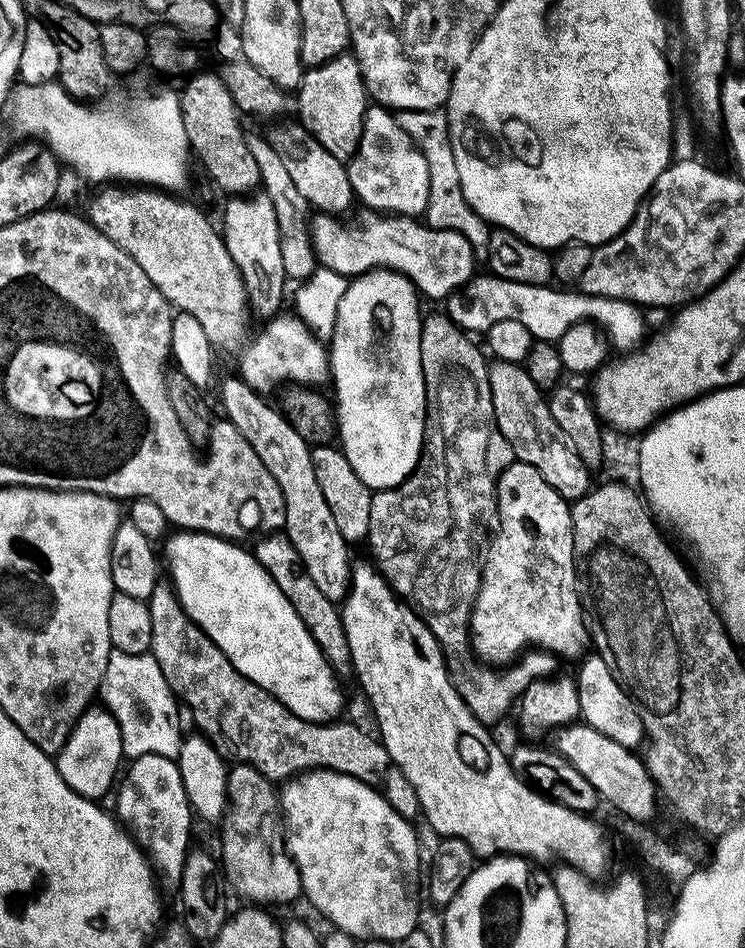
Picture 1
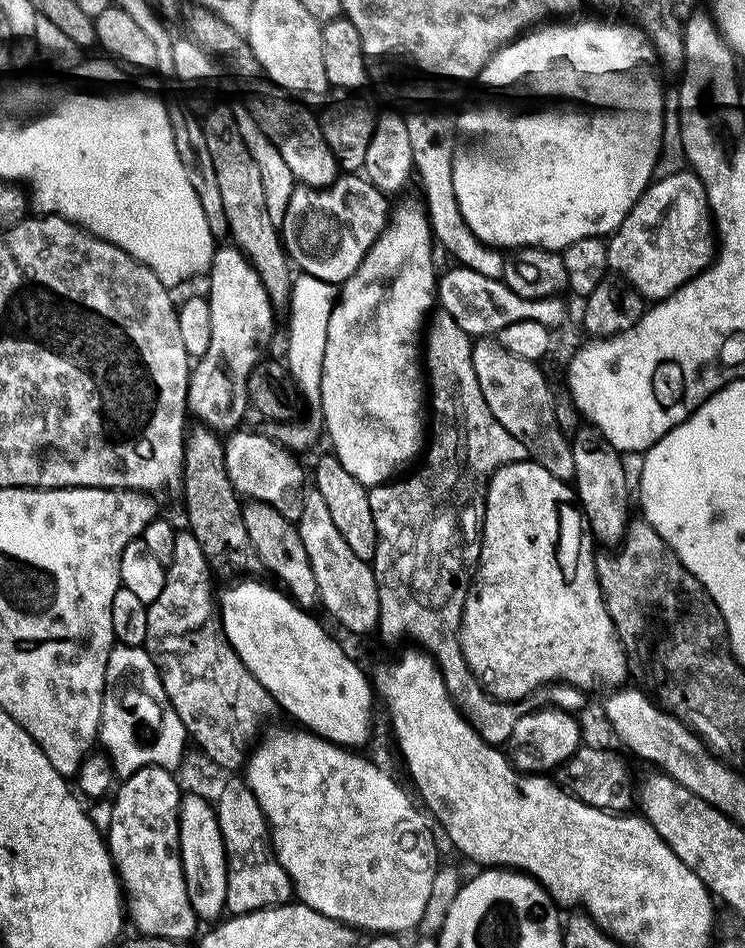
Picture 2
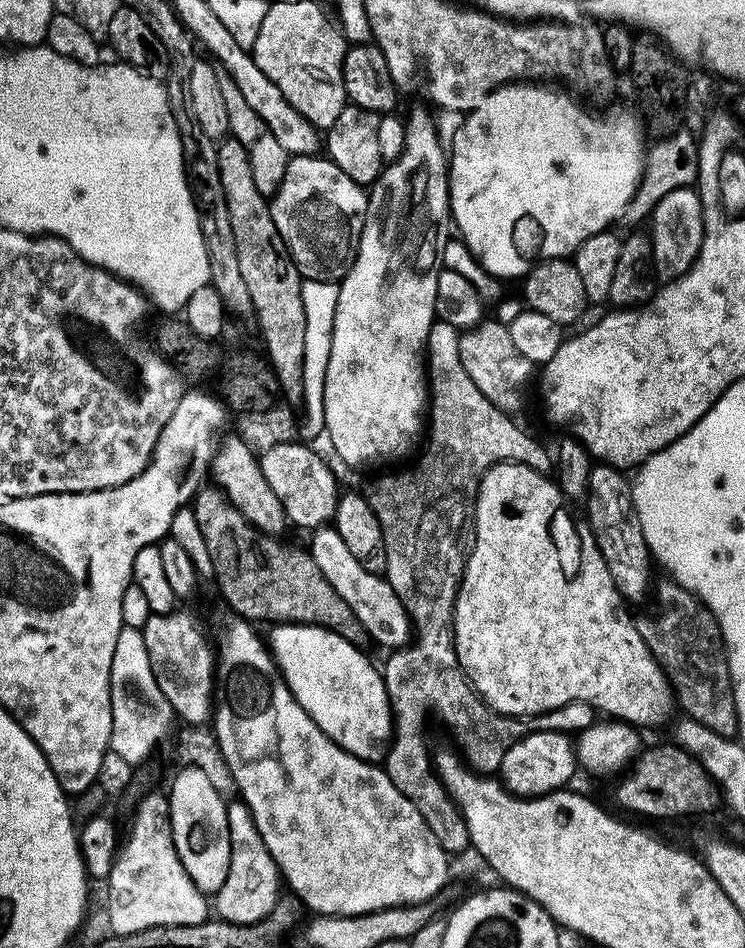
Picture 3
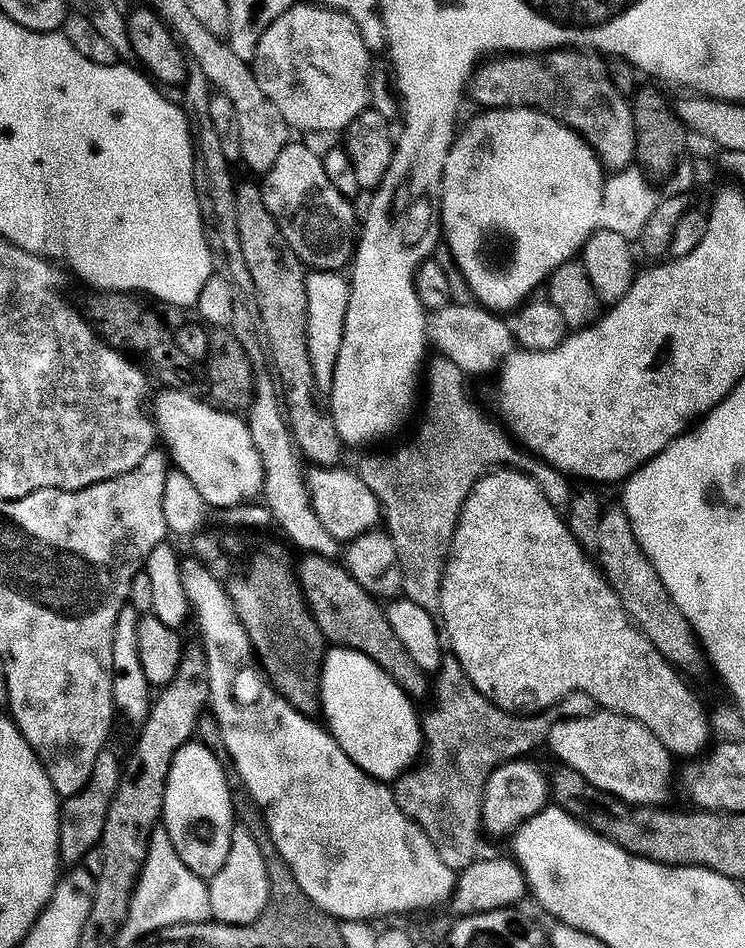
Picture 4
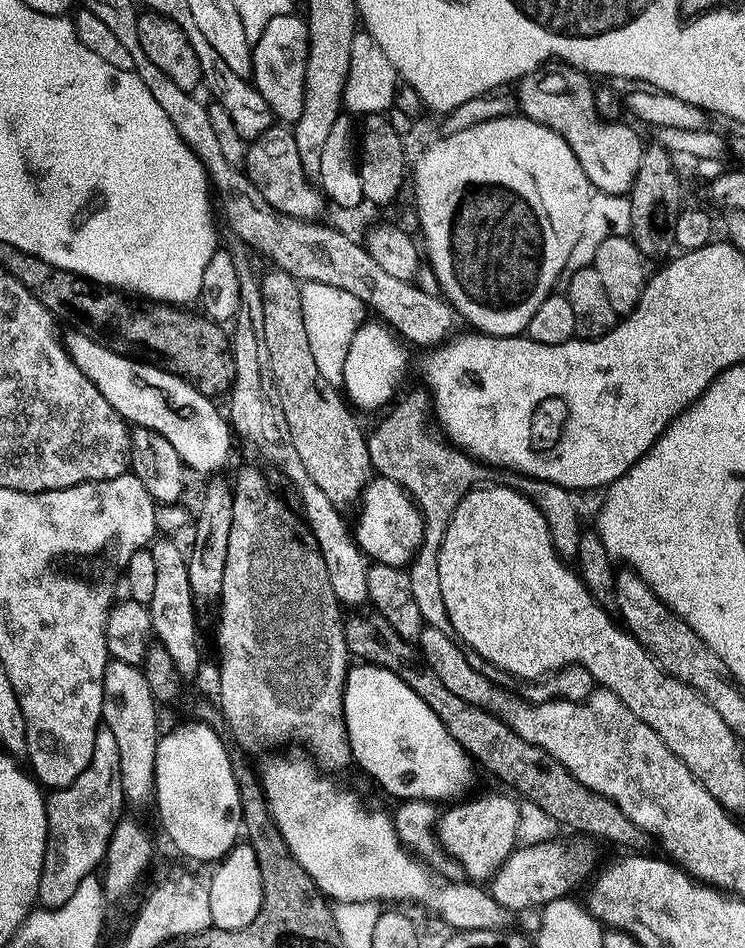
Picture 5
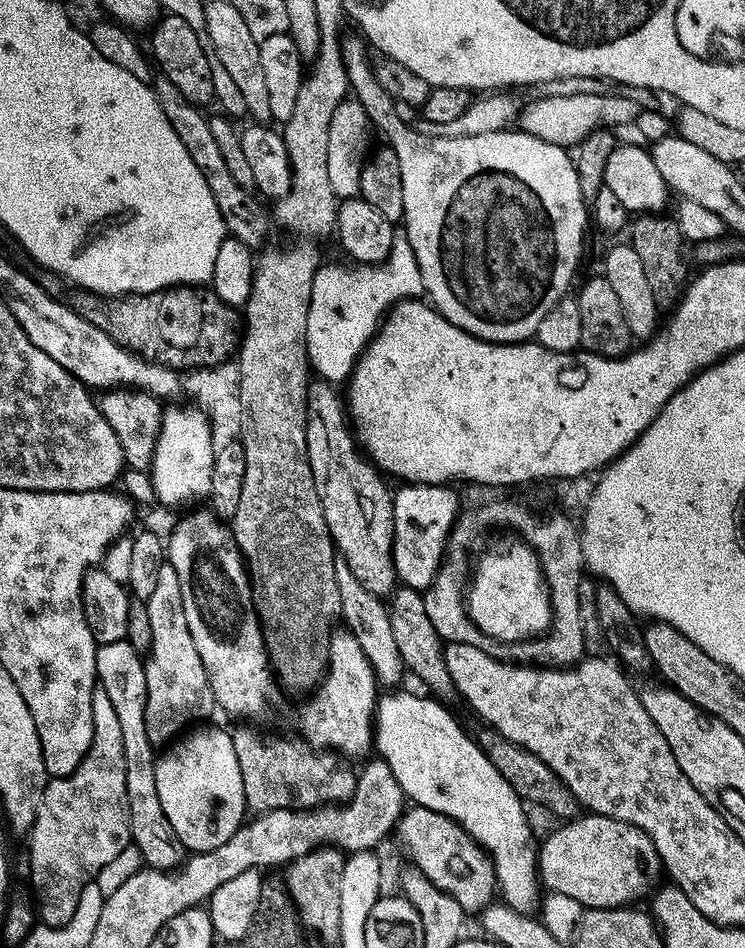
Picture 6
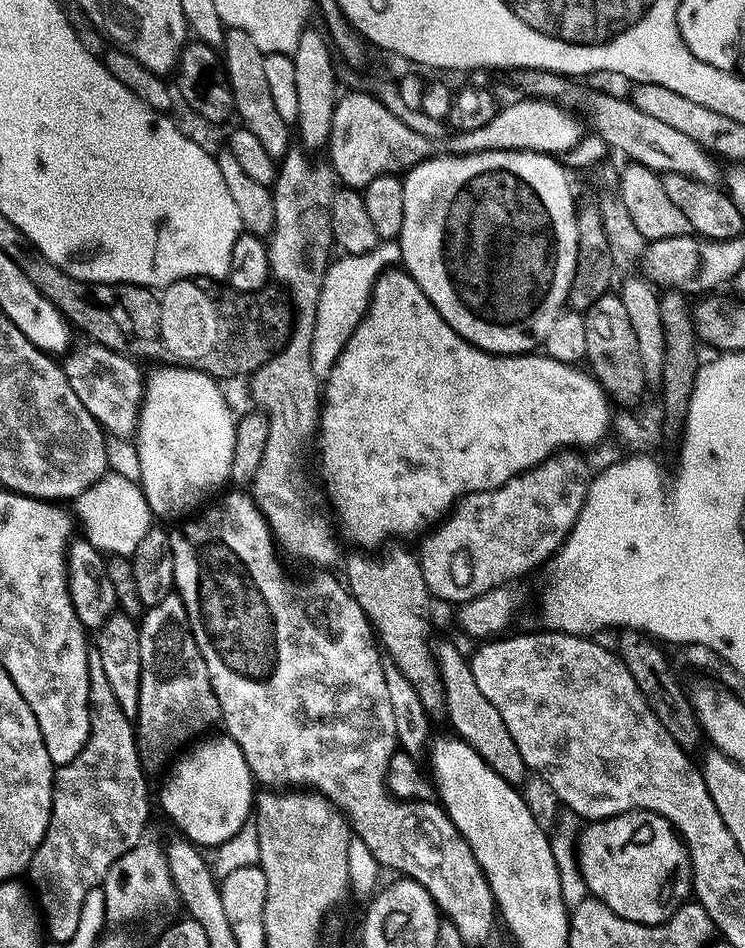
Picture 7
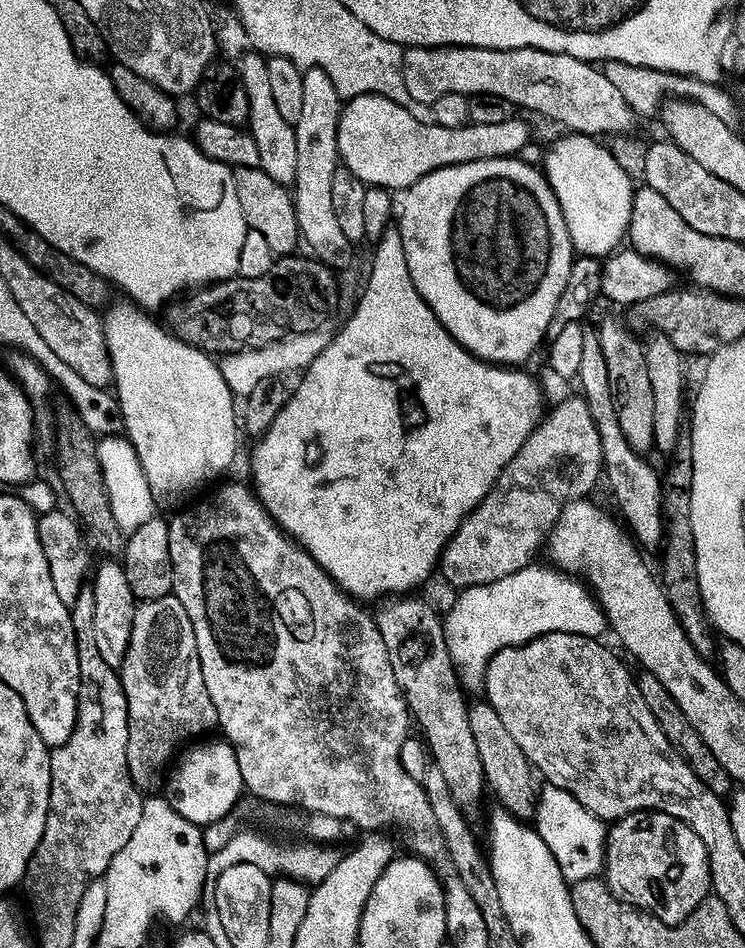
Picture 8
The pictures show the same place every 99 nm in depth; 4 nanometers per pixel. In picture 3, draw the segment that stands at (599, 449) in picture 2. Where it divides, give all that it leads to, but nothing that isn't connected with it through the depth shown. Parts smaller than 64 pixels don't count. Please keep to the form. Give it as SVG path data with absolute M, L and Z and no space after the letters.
M603 462L593 465L591 474L588 478L588 494L585 497L584 506L586 506L586 510L588 512L588 530L594 534L595 544L599 548L599 553L603 556L603 561L606 562L607 570L610 571L610 578L614 579L615 588L620 592L620 595L623 599L628 600L628 598L630 598L632 600L636 600L648 588L648 584L650 582L650 566L652 567L652 559L651 552L648 549L648 544L645 541L645 536L642 534L641 523L638 522L636 508L633 506L632 484L629 479L628 481L626 480L625 476L627 475L621 469L616 469L612 465L608 465Z

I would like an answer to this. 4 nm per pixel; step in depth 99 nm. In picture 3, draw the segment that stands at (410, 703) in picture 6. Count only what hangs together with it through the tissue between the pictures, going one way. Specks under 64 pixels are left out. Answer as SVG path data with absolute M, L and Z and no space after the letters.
M280 622L273 628L276 629L266 636L271 657L294 699L342 750L360 760L368 760L372 740L387 737L393 731L381 669L377 665L375 668L353 641L319 624Z

